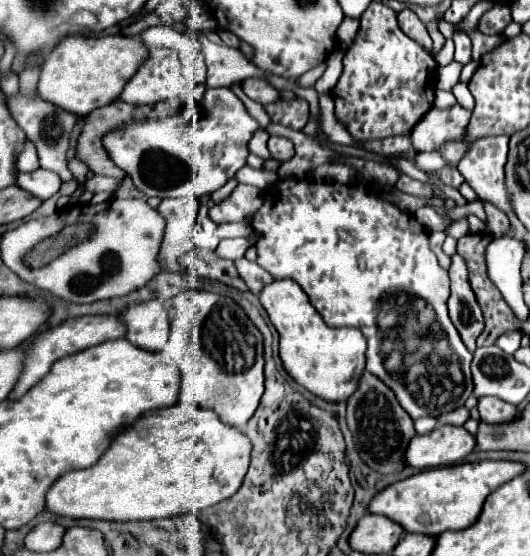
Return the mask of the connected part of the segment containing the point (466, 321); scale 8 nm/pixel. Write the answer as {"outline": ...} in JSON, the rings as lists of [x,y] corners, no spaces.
{"outline":[[[461,255],[451,257],[449,267],[449,279],[451,279],[451,297],[449,297],[449,317],[459,331],[465,347],[473,353],[475,351],[475,339],[483,331],[483,313],[475,299],[475,293],[469,285],[467,277],[467,263]]]}

